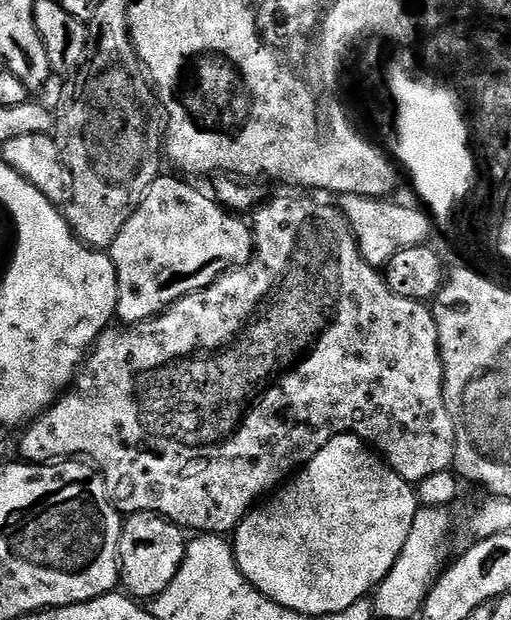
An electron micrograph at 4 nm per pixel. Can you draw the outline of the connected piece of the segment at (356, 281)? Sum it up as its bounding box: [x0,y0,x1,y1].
[19,194,456,534]

